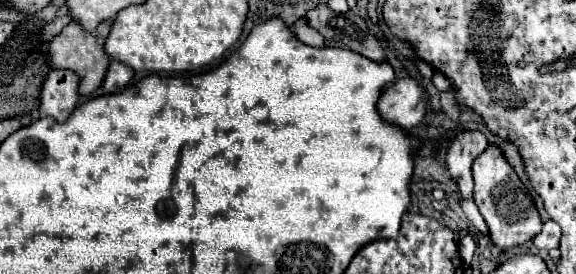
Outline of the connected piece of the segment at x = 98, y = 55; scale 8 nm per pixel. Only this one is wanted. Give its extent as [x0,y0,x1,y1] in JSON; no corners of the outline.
[48,19,112,95]

